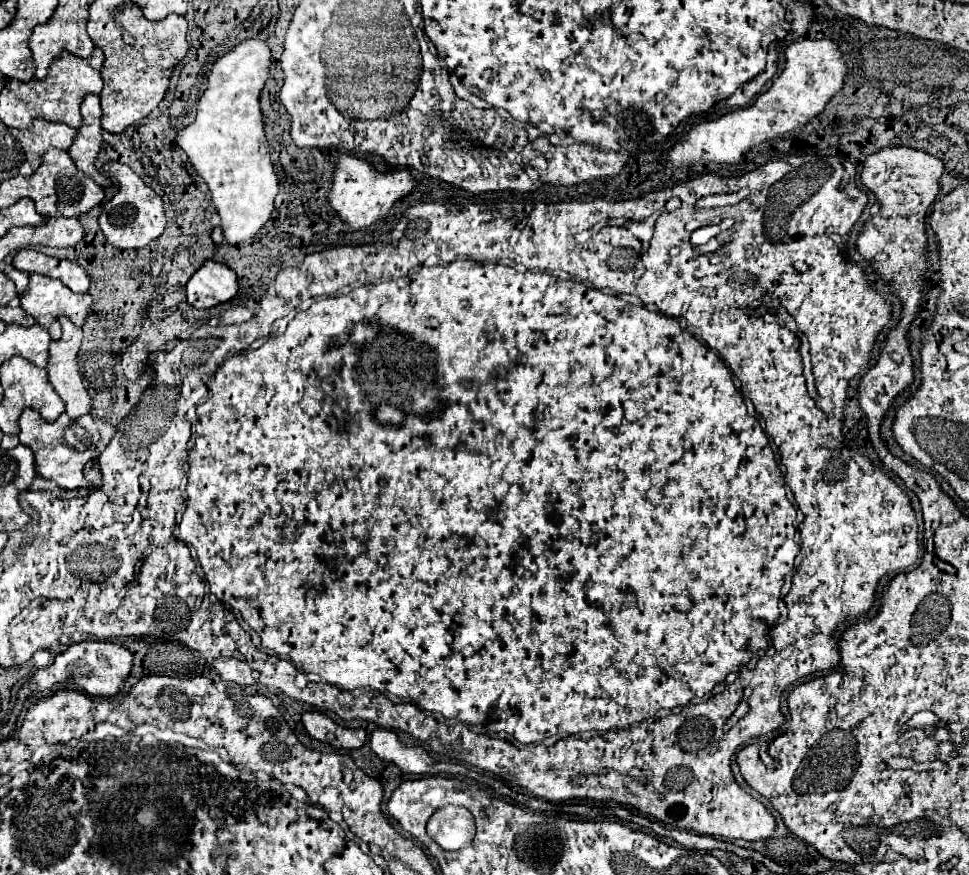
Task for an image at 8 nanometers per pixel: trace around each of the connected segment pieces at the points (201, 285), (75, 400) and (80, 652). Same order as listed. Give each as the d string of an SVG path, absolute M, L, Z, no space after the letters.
M207 260L187 282L187 302L193 308L213 308L237 294L237 276L225 264Z
M61 316L61 338L53 340L49 346L47 376L55 392L65 402L65 412L71 420L87 414L91 410L91 398L83 386L81 374L77 370L77 352L81 346L81 328L69 318Z
M85 640L79 644L71 644L65 652L55 656L55 662L45 670L69 670L69 686L81 690L89 696L115 696L129 676L133 664L133 654L113 642L99 642L99 640Z

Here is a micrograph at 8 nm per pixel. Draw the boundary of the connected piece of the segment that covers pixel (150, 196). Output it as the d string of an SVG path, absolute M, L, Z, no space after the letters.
M107 162L103 170L115 180L117 192L115 196L105 202L103 212L99 214L99 226L109 244L115 248L145 248L153 240L157 240L165 230L165 214L163 214L163 200L149 188L145 182L125 164Z

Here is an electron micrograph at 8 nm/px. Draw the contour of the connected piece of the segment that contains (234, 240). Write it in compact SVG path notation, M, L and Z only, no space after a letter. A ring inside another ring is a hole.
M243 40L221 56L207 78L207 88L197 100L197 118L183 128L175 144L185 150L191 168L209 186L213 206L221 216L221 230L227 244L241 244L253 238L271 218L273 198L279 180L273 172L263 130L259 94L267 80L271 52L267 42Z

